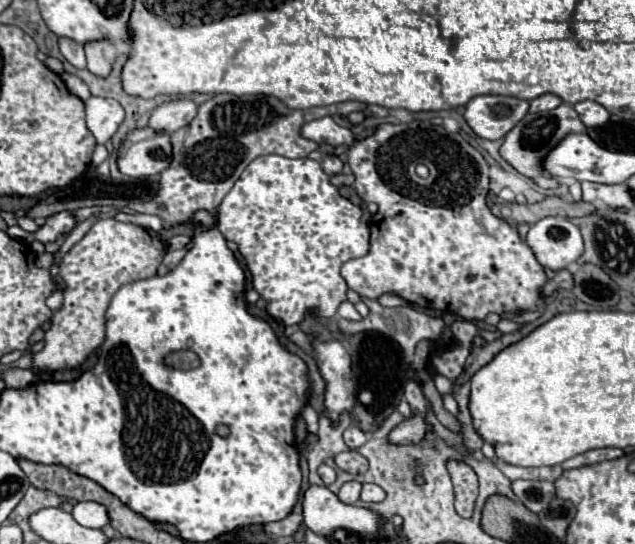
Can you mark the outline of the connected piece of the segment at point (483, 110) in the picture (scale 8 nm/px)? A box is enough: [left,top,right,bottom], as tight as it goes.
[465,95,529,139]

